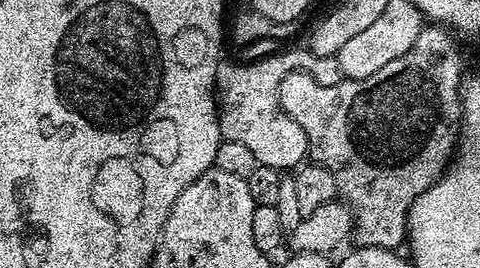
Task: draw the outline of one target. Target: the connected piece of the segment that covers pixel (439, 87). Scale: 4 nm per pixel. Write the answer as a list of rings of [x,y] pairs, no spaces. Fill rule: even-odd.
[[[440,25],[422,26],[415,45],[411,49],[407,49],[407,53],[403,53],[403,57],[390,61],[386,67],[379,69],[379,73],[374,73],[373,76],[366,79],[342,78],[341,82],[335,85],[319,85],[319,81],[315,81],[315,77],[311,77],[307,71],[292,71],[287,73],[287,77],[283,77],[279,87],[281,108],[301,126],[303,133],[307,133],[312,162],[316,166],[327,168],[335,177],[340,198],[345,206],[350,207],[353,211],[353,239],[358,247],[374,247],[388,251],[400,248],[400,243],[402,246],[406,242],[409,233],[409,210],[413,202],[427,189],[431,189],[433,182],[445,174],[445,168],[454,158],[463,122],[461,109],[463,74],[461,75],[461,51],[453,39],[456,39],[454,32]]]

